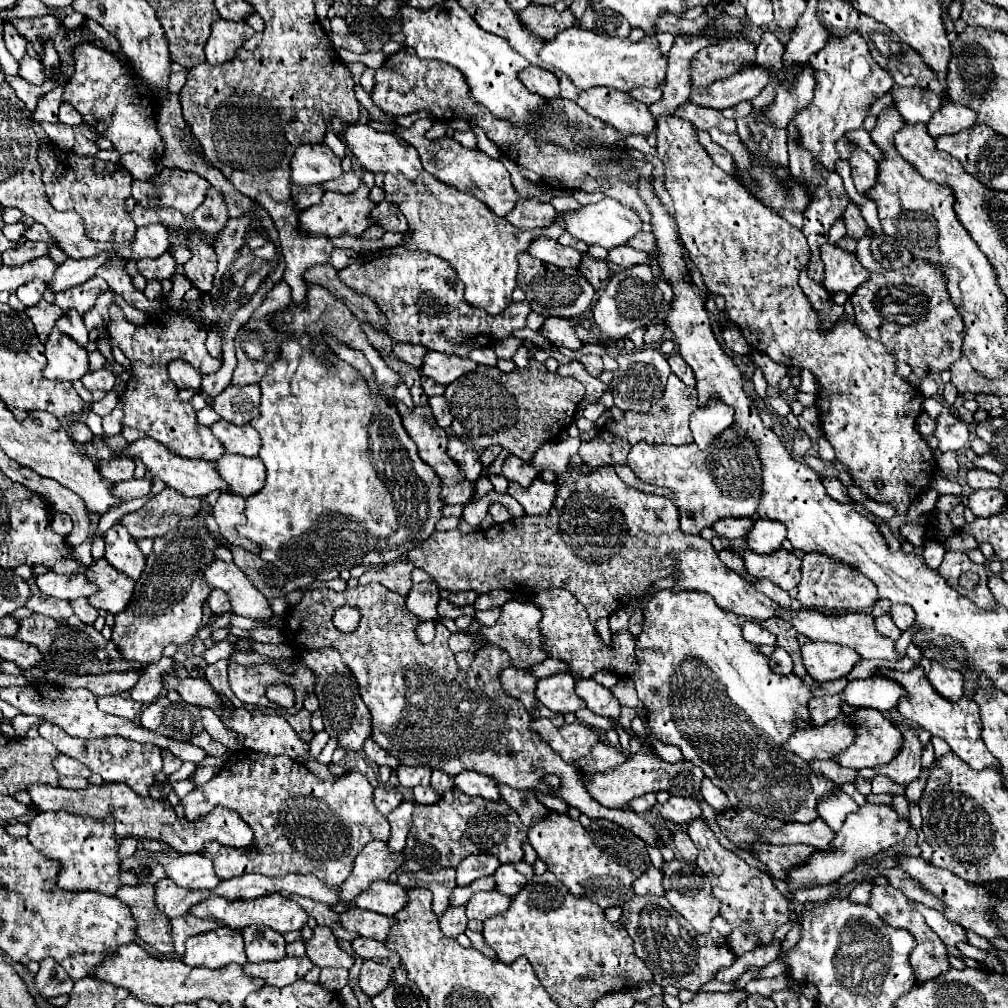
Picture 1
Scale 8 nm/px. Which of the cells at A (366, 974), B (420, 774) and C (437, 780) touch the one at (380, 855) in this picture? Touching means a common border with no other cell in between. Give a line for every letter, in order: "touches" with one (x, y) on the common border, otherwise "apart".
A: apart
B: apart
C: apart

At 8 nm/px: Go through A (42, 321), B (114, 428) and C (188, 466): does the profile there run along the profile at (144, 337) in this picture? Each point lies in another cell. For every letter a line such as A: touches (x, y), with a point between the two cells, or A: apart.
A: apart
B: touches (123, 412)
C: touches (176, 453)

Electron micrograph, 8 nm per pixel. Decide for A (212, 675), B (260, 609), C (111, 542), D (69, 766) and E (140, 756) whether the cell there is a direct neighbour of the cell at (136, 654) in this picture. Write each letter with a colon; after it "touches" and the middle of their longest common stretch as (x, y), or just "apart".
A: apart
B: touches (204, 574)
C: touches (142, 570)
D: apart
E: apart

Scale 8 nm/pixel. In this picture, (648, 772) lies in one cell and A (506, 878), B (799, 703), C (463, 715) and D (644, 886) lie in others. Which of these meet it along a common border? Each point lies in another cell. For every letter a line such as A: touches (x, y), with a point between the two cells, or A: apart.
A: apart
B: touches (697, 766)
C: touches (596, 799)
D: apart

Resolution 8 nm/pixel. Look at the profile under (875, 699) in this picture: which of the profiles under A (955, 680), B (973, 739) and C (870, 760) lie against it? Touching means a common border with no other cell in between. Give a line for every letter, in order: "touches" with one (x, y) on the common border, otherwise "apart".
A: apart
B: touches (896, 683)
C: touches (873, 708)

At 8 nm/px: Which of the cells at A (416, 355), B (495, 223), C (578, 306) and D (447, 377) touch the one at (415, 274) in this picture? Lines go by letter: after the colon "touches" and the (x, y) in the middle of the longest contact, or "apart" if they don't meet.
A: touches (412, 343)
B: touches (458, 279)
C: touches (529, 304)
D: touches (448, 353)

